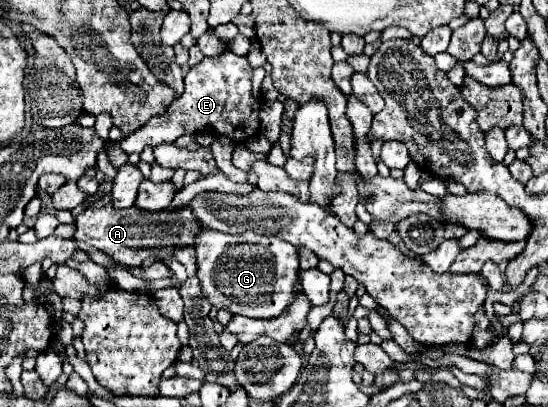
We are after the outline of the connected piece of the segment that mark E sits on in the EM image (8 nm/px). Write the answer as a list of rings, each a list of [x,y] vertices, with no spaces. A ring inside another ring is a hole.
[[[226,51],[218,57],[206,57],[202,63],[198,63],[196,67],[192,67],[186,77],[184,77],[184,95],[180,99],[176,99],[174,103],[170,103],[164,111],[164,115],[156,115],[150,123],[146,123],[144,127],[140,127],[140,131],[134,131],[128,139],[118,141],[120,147],[130,155],[130,153],[142,153],[146,147],[156,147],[160,143],[170,143],[176,141],[180,135],[188,135],[188,133],[198,133],[198,131],[212,131],[216,135],[224,135],[228,139],[232,139],[234,143],[242,143],[246,139],[250,139],[252,135],[258,133],[260,129],[260,99],[252,93],[252,67],[248,63],[246,57],[238,57],[232,51]]]

